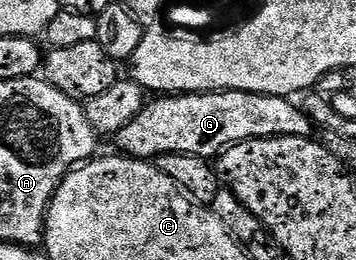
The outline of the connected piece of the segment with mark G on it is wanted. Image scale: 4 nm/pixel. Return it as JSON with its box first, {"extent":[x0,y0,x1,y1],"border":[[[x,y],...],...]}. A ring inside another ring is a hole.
{"extent":[117,92,316,161],"border":[[[184,92],[162,94],[143,103],[140,114],[118,131],[117,151],[135,160],[157,161],[164,154],[217,157],[245,140],[273,136],[313,137],[316,125],[293,99],[255,92]]]}

